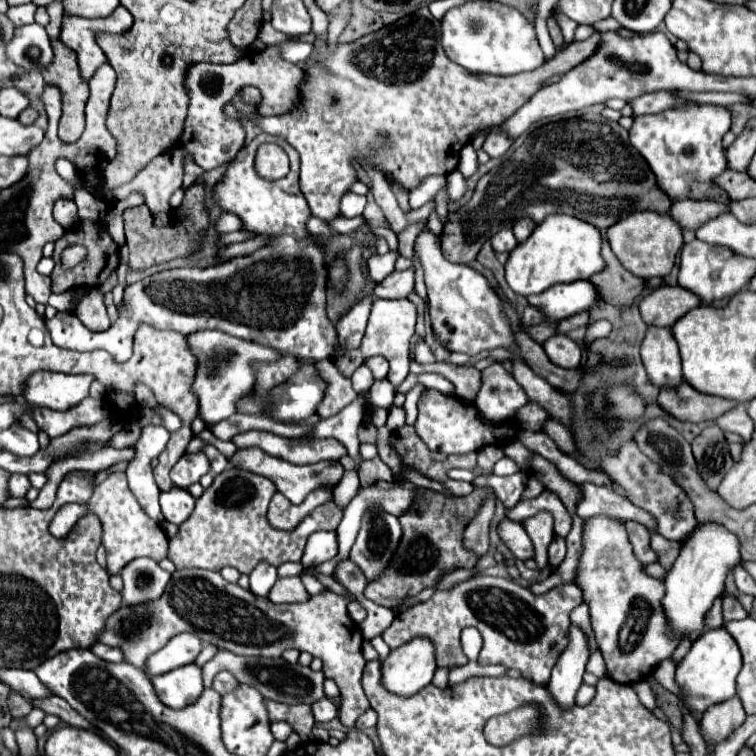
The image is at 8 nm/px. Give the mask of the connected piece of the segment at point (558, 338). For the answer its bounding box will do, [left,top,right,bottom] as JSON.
[543,334,581,368]

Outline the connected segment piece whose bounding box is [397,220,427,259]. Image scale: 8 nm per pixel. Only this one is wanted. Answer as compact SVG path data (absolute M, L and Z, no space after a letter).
M427 220L410 224L397 235L399 250L401 250L399 252L402 256L410 259L413 257L413 242L415 241L417 234L421 232L421 228L426 224Z

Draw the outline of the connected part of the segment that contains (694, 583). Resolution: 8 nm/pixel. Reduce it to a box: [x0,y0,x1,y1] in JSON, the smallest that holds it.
[663,522,741,640]

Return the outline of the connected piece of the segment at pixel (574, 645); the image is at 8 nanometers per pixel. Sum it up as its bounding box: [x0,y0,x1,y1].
[547,626,589,712]

